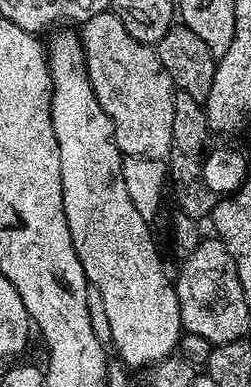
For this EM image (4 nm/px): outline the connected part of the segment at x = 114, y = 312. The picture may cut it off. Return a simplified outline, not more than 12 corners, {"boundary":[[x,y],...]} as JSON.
{"boundary":[[80,34],[46,38],[63,210],[118,360],[185,330]]}

